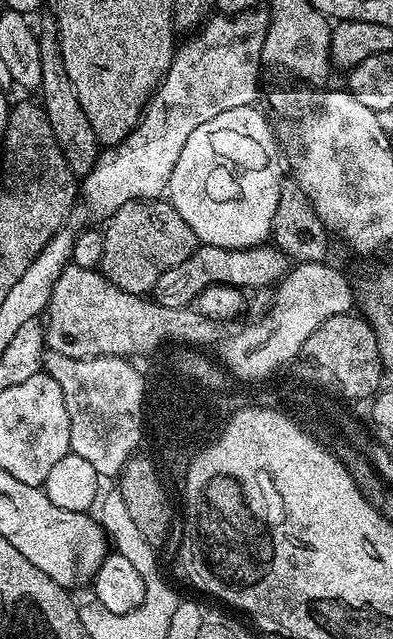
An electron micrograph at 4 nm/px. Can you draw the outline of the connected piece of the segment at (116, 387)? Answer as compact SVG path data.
M50 352L44 358L44 370L60 384L60 392L64 392L64 404L68 408L70 421L70 449L76 456L88 460L92 468L103 479L113 479L121 475L126 461L135 457L138 445L142 442L142 405L147 405L146 382L142 374L133 366L133 361L125 357L104 355L101 358L73 359Z

